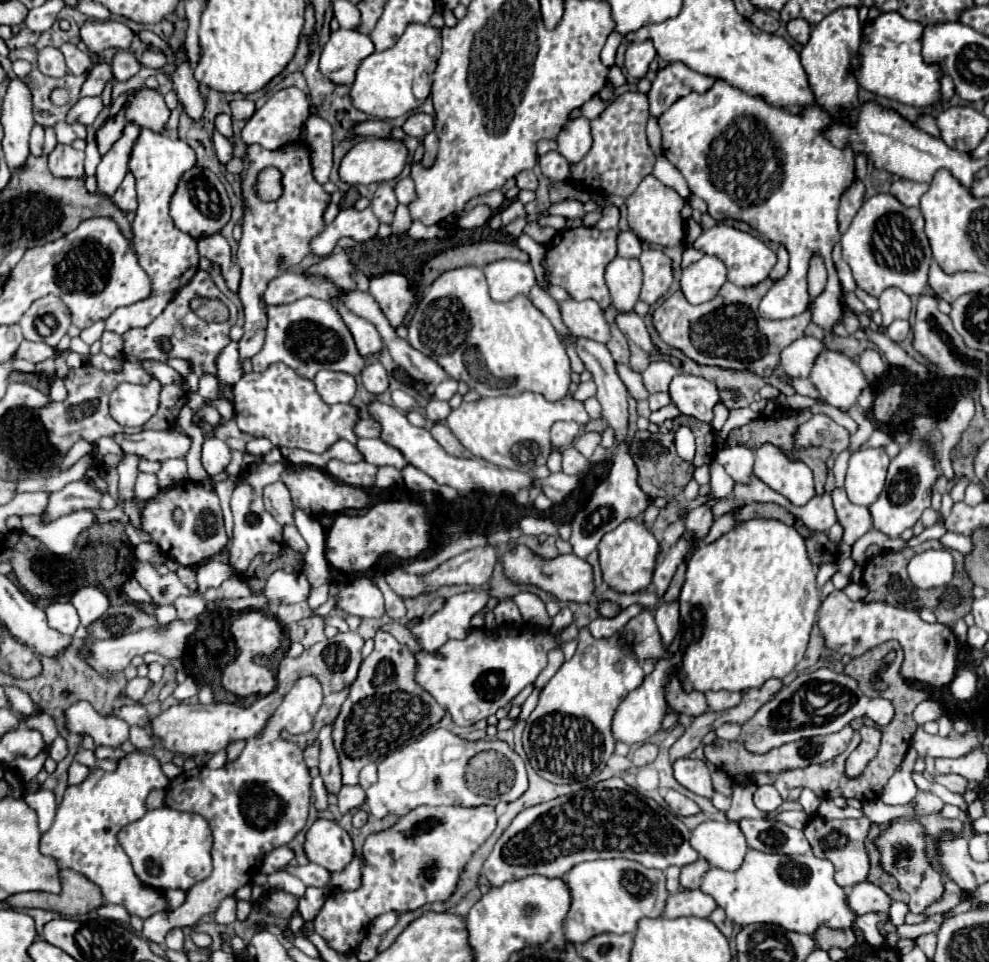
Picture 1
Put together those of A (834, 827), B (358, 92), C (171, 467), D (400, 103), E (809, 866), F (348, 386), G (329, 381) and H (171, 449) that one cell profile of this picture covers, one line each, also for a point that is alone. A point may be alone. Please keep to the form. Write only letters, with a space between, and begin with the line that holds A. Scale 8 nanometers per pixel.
A
B D
C
E
F G
H

